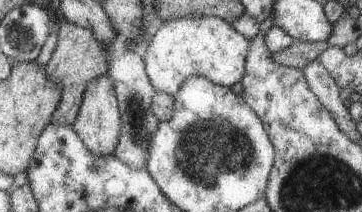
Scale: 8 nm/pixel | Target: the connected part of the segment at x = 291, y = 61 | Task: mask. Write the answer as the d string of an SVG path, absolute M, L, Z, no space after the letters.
M328 40L320 42L294 41L287 49L271 54L272 58L281 65L291 66L302 70L309 63L317 62L318 57L329 47Z

